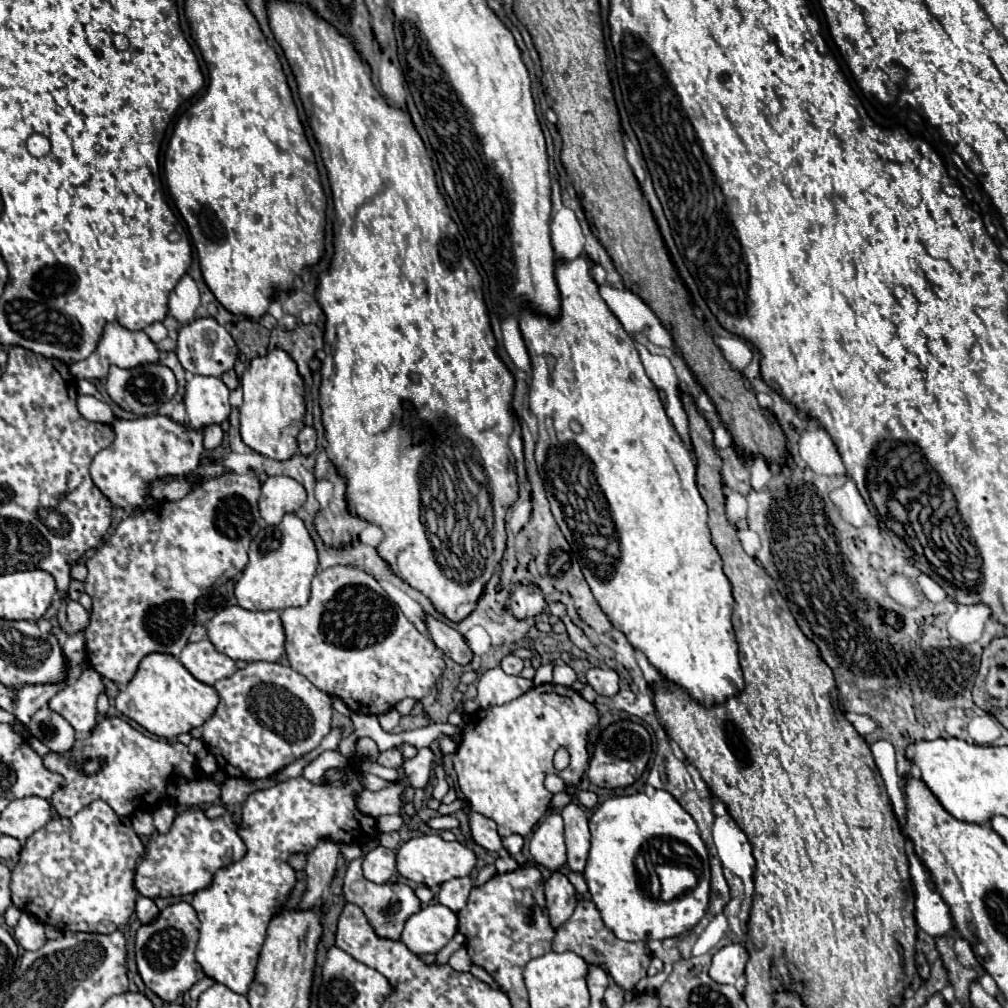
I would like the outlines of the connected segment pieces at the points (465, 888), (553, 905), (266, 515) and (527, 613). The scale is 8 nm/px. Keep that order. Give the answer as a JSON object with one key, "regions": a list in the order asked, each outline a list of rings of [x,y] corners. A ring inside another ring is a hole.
{"regions":[[[[471,877],[451,879],[451,881],[441,885],[437,899],[439,899],[439,903],[447,905],[451,911],[457,913],[457,911],[461,911],[467,905],[467,897],[471,893],[471,887],[473,887]]],[[[551,871],[551,877],[545,881],[545,897],[547,897],[551,925],[553,927],[563,925],[563,921],[571,917],[577,905],[575,887],[569,883],[569,879],[563,873]]],[[[269,477],[263,483],[259,511],[265,523],[277,525],[285,513],[297,513],[305,503],[307,491],[291,477]]],[[[523,583],[517,587],[517,593],[511,595],[513,599],[509,601],[509,609],[517,619],[525,619],[525,617],[533,617],[545,611],[547,603],[543,597],[543,593],[533,587],[531,583]]]]}

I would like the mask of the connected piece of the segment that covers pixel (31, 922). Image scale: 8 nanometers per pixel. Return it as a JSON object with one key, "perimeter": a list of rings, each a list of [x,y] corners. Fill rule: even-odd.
{"perimeter":[[[23,913],[17,927],[15,927],[15,939],[27,951],[41,949],[47,941],[45,933],[43,933],[43,923],[35,915]]]}

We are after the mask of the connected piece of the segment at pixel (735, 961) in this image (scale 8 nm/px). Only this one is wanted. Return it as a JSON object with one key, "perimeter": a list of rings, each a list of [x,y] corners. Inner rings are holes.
{"perimeter":[[[743,943],[725,945],[719,951],[715,951],[709,975],[717,983],[735,985],[735,981],[745,973],[747,959],[749,959],[749,953]]]}

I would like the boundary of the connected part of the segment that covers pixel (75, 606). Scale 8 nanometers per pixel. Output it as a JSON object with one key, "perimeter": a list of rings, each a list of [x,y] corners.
{"perimeter":[[[67,601],[67,621],[69,633],[83,633],[89,625],[89,613],[83,609],[79,601]]]}

